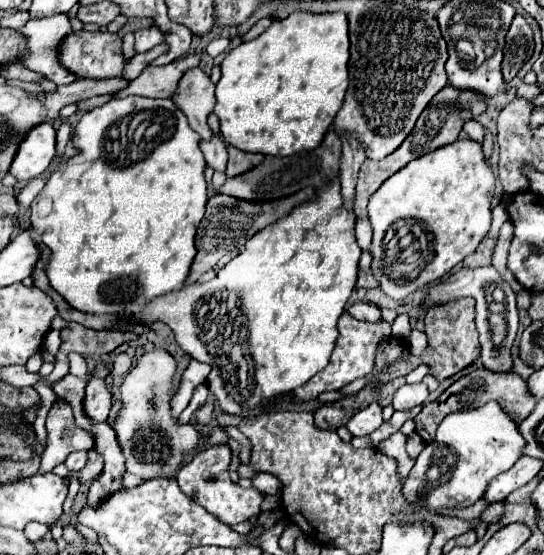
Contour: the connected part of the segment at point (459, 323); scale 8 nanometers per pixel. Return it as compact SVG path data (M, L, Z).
M460 298L460 300L448 302L446 306L428 308L428 312L424 316L424 332L428 336L428 348L424 350L424 354L420 357L411 355L408 360L402 360L397 362L396 365L382 370L378 377L380 384L386 384L395 377L410 373L422 362L430 366L430 374L436 376L440 382L450 378L452 374L460 372L468 364L472 364L480 354L478 330L474 326L474 298Z

